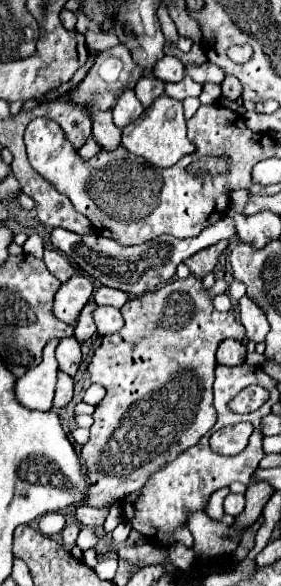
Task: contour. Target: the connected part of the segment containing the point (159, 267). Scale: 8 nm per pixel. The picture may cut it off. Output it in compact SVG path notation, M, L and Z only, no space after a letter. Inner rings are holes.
M225 217L225 219L219 219L217 223L205 227L197 237L191 237L191 239L175 239L171 235L161 235L157 239L151 239L143 245L133 245L133 247L121 247L113 239L101 237L97 233L81 237L67 229L53 229L49 235L49 241L55 249L59 249L67 257L71 257L85 273L89 273L101 285L121 289L129 297L141 297L143 293L153 291L155 287L159 287L163 283L169 283L175 277L181 261L185 261L187 257L195 255L197 251L201 251L213 243L219 243L221 239L231 239L233 235L235 235L235 227L233 227L231 219Z

